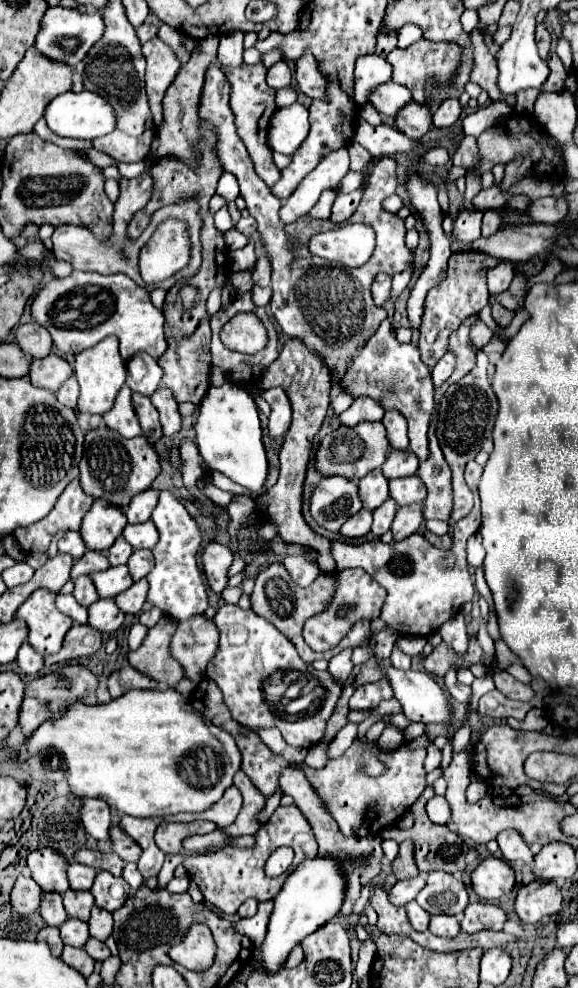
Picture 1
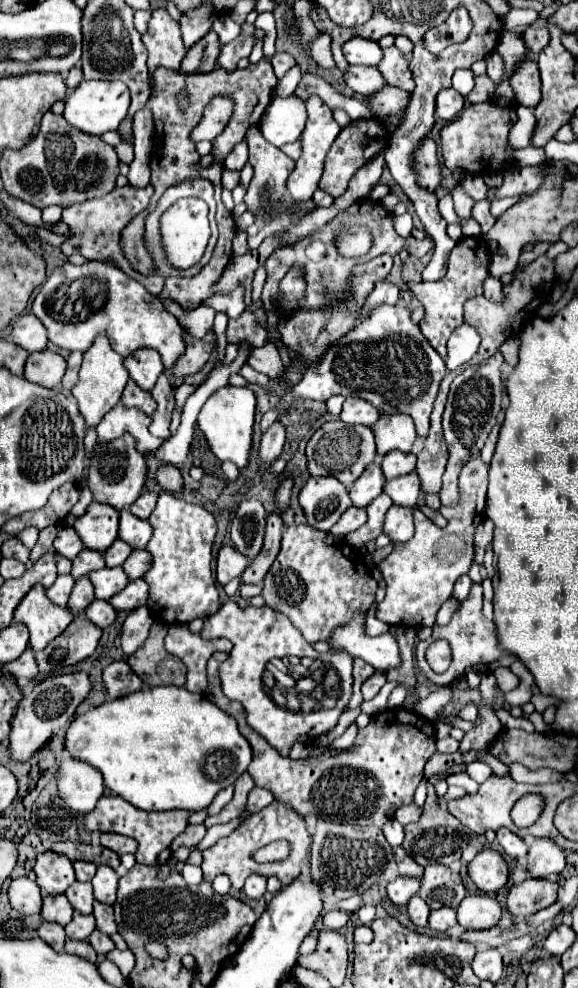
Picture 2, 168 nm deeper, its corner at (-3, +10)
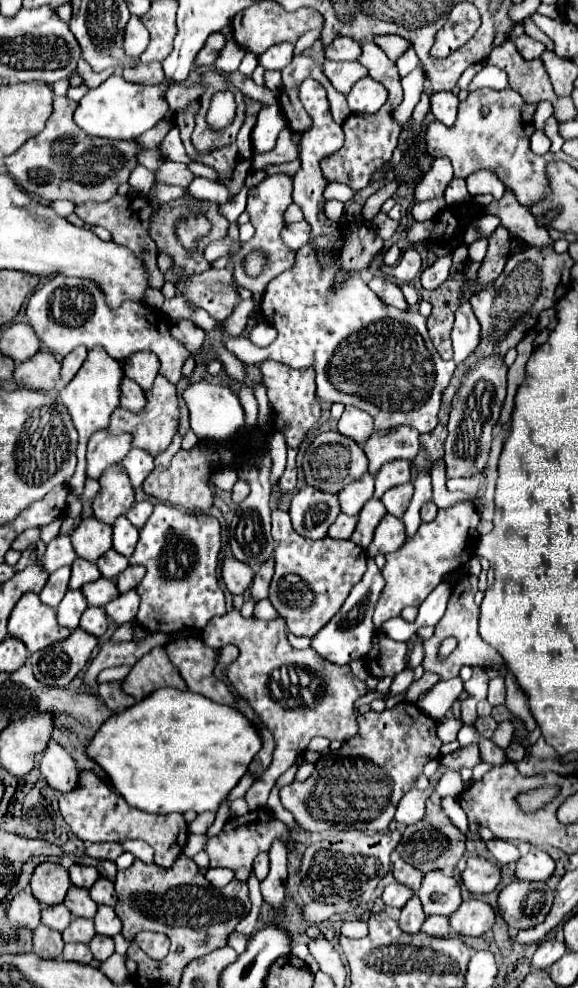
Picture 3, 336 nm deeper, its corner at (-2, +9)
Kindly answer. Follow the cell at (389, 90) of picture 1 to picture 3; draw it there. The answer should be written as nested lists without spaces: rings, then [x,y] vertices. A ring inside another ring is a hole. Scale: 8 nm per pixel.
[[[325,61],[323,65],[323,73],[327,75],[327,79],[331,81],[331,85],[341,91],[343,95],[347,95],[351,91],[351,87],[367,77],[367,67],[363,67],[361,63],[347,63],[347,61]]]

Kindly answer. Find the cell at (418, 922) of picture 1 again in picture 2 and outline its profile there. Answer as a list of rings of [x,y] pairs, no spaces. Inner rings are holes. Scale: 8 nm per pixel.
[[[414,896],[408,904],[406,904],[406,914],[410,918],[410,922],[418,928],[424,928],[428,924],[428,916],[430,916],[430,908],[426,906],[426,902],[420,896]]]

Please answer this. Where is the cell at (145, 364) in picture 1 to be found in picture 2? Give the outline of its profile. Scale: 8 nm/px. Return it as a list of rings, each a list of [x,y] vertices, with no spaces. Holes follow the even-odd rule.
[[[148,348],[136,350],[132,356],[128,356],[124,360],[124,366],[130,372],[130,378],[136,380],[136,384],[144,390],[152,390],[158,374],[164,370],[164,366],[160,362],[160,354],[156,350],[148,350]]]

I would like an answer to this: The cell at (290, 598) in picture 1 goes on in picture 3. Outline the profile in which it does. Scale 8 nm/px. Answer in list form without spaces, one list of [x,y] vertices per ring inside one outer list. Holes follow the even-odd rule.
[[[273,509],[271,517],[271,533],[279,541],[279,545],[275,549],[275,575],[269,587],[269,601],[277,609],[277,613],[287,619],[287,629],[293,635],[315,637],[341,609],[351,589],[363,577],[367,569],[367,553],[351,541],[339,541],[331,537],[323,537],[317,541],[305,539],[293,529],[289,513],[281,509]]]

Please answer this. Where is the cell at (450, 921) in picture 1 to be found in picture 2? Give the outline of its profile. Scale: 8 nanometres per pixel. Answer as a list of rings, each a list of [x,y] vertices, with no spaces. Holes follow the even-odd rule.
[[[440,908],[440,910],[434,910],[430,914],[430,922],[428,922],[430,930],[442,934],[446,930],[450,930],[452,926],[456,926],[456,910],[454,908]]]

